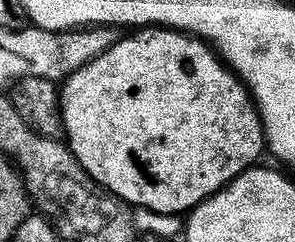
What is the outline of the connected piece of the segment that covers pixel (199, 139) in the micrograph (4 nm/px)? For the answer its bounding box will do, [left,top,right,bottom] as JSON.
[59,26,265,216]

